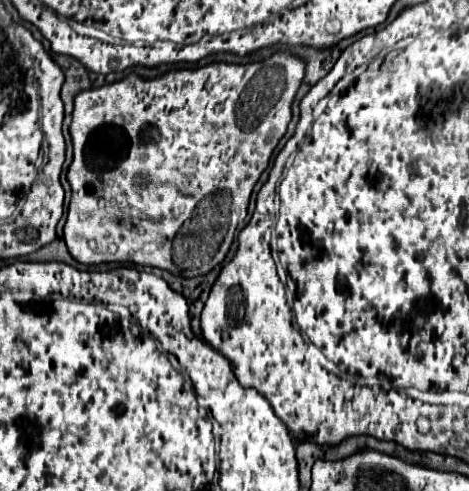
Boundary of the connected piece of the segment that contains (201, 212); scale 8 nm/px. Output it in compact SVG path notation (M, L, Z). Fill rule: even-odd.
M273 53L269 59L249 63L249 65L211 63L211 65L205 65L201 69L193 69L193 71L191 69L171 71L159 79L153 79L153 81L145 81L137 75L129 75L123 81L117 81L113 85L103 85L99 89L79 93L75 97L73 121L69 127L71 139L73 139L73 163L69 165L67 179L71 183L73 197L71 197L67 223L65 223L65 243L67 243L73 259L77 259L79 263L85 263L85 265L97 265L97 263L151 265L151 267L159 267L159 269L171 271L171 273L181 275L181 277L205 275L215 265L219 265L225 259L225 255L233 243L237 223L247 217L249 197L251 197L251 191L253 191L259 175L269 165L273 149L277 147L279 139L287 131L287 125L291 121L291 103L293 103L295 93L301 85L303 73L305 73L303 61L299 61L297 57L291 57L289 53ZM185 223L187 223L187 247L175 247L173 241ZM215 233L223 235L217 243L213 241Z

